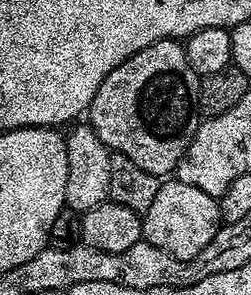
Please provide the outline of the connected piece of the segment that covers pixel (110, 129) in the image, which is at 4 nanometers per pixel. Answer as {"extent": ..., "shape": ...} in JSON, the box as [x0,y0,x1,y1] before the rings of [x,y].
{"extent":[89,40,201,179],"shape":[[[178,40],[158,41],[137,51],[137,55],[105,75],[101,87],[97,87],[97,95],[93,95],[91,100],[89,123],[93,131],[97,131],[97,139],[101,139],[101,143],[105,143],[112,153],[133,159],[133,163],[137,163],[141,171],[149,171],[160,179],[166,178],[178,170],[179,160],[185,155],[193,135],[199,130],[201,114],[197,106],[200,80],[193,67],[189,67],[189,59],[185,59],[183,45]]]}

